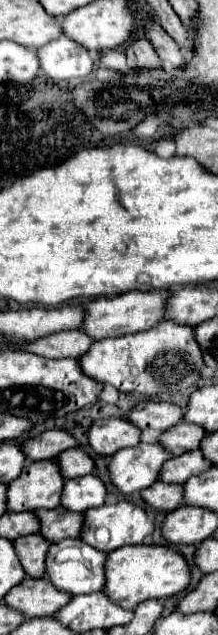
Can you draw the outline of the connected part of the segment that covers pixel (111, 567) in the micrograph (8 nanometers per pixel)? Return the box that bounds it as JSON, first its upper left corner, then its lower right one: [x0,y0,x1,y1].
[104,546,190,610]

